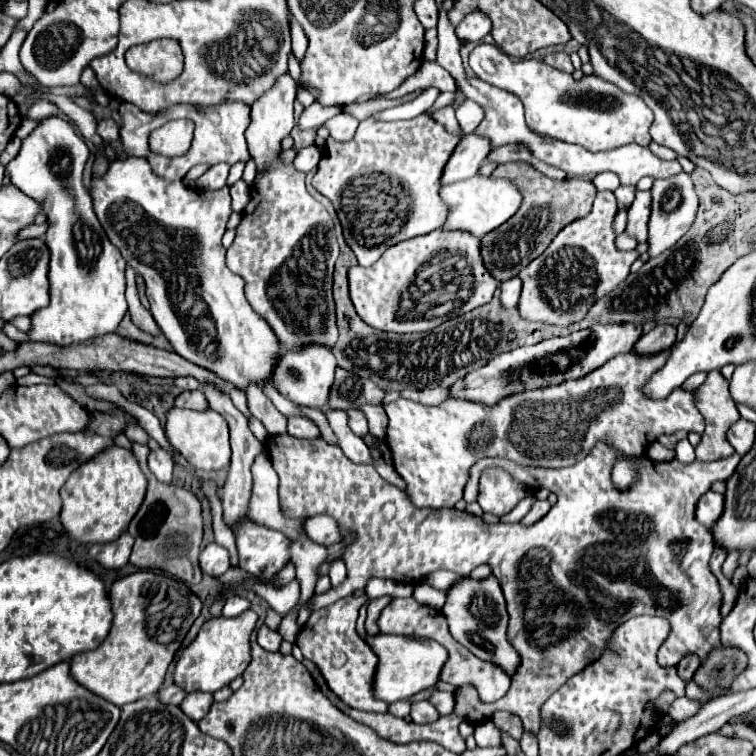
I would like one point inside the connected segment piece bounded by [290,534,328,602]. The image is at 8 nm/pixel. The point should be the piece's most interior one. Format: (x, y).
(307, 556)

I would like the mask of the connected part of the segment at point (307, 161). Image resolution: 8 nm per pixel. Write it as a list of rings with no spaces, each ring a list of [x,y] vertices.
[[[306,146],[302,150],[298,150],[298,156],[294,160],[294,166],[298,168],[300,172],[310,172],[318,166],[322,158],[322,150],[316,148],[316,146]]]

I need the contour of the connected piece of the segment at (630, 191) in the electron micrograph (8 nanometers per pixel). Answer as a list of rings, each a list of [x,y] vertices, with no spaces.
[[[620,186],[614,194],[618,198],[620,208],[630,208],[630,204],[634,200],[634,194],[636,194],[636,186]]]

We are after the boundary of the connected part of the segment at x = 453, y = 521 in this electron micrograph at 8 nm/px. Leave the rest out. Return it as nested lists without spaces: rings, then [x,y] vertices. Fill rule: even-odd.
[[[280,434],[280,436],[270,436],[266,448],[270,454],[270,462],[280,478],[278,494],[280,494],[280,506],[284,510],[284,516],[302,518],[302,516],[328,514],[338,520],[344,534],[348,534],[350,530],[356,532],[356,542],[344,548],[348,578],[338,588],[332,588],[326,594],[314,594],[312,610],[330,606],[332,602],[344,596],[350,596],[356,590],[364,590],[370,578],[388,578],[396,582],[418,584],[424,580],[426,574],[434,570],[452,570],[460,576],[468,576],[480,564],[488,564],[492,574],[500,582],[500,588],[508,604],[508,614],[510,614],[508,640],[520,652],[522,664],[516,676],[512,678],[512,686],[508,694],[494,704],[484,704],[472,686],[460,686],[456,690],[454,714],[442,716],[432,724],[400,722],[400,718],[388,712],[374,714],[374,712],[360,712],[346,706],[340,698],[336,698],[328,690],[316,664],[306,664],[318,688],[324,692],[328,700],[334,702],[336,708],[340,708],[356,722],[366,724],[384,740],[390,740],[396,744],[408,744],[412,740],[432,740],[454,754],[462,754],[466,748],[464,748],[464,740],[460,738],[458,724],[464,720],[470,724],[480,724],[484,718],[490,718],[496,710],[506,710],[510,714],[516,714],[522,720],[524,730],[536,736],[542,726],[542,718],[540,718],[542,704],[560,686],[564,686],[570,676],[582,672],[584,666],[596,662],[602,656],[602,652],[608,648],[608,640],[612,638],[612,632],[622,622],[638,614],[662,616],[672,624],[670,638],[658,650],[657,661],[660,666],[674,666],[688,654],[696,654],[702,664],[706,662],[710,652],[720,646],[718,626],[722,622],[722,616],[720,616],[722,592],[716,576],[710,572],[710,566],[708,566],[714,546],[712,546],[710,530],[696,520],[694,506],[698,498],[710,490],[712,482],[728,480],[734,474],[740,462],[740,454],[732,454],[730,458],[716,460],[716,462],[694,460],[690,464],[682,464],[678,460],[672,460],[672,462],[652,460],[652,462],[646,462],[646,466],[642,466],[642,478],[638,478],[638,482],[630,486],[630,490],[618,490],[610,482],[610,466],[614,466],[614,458],[618,458],[620,450],[614,450],[614,446],[606,446],[606,442],[598,442],[598,446],[594,446],[594,450],[582,462],[568,468],[558,468],[558,470],[518,466],[516,462],[500,457],[477,461],[470,470],[465,486],[463,499],[466,503],[477,501],[481,472],[489,466],[504,468],[514,478],[518,476],[518,480],[544,480],[544,488],[558,492],[556,494],[558,502],[550,508],[550,512],[536,524],[524,526],[524,524],[486,524],[478,516],[472,516],[468,512],[458,512],[454,508],[442,508],[442,510],[416,508],[410,504],[410,498],[406,496],[406,492],[382,480],[374,466],[350,462],[338,446],[330,446],[322,438],[300,440],[288,434]]]

